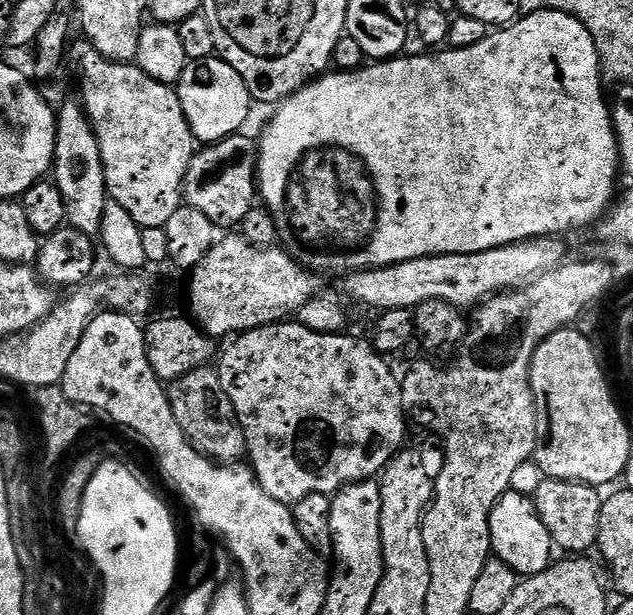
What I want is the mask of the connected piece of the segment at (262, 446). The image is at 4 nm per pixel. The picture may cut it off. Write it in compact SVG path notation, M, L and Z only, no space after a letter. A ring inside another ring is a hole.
M288 319L277 325L266 325L263 329L251 329L248 333L238 334L230 342L227 350L222 350L217 361L217 372L220 377L224 394L232 401L236 415L239 417L241 428L244 429L244 437L247 440L246 456L250 459L250 468L255 470L255 477L265 487L273 499L277 499L282 505L294 506L295 502L305 499L305 495L325 493L334 495L346 485L352 485L358 481L372 480L376 475L382 474L391 464L391 458L404 448L403 436L407 433L408 418L403 408L403 390L398 376L391 374L391 369L386 365L384 358L376 353L374 344L370 340L362 341L359 337L347 337L343 333L318 333L309 331L309 327Z

